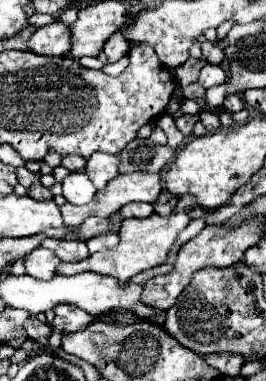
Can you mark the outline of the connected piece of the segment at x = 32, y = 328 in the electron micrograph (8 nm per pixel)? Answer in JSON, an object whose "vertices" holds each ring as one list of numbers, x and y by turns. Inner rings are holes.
{"vertices":[[31,316,31,320,25,324,25,330,29,334,29,338,33,338,37,344,47,346,49,344,49,334,51,334,51,326,49,324,41,324,35,316]]}

